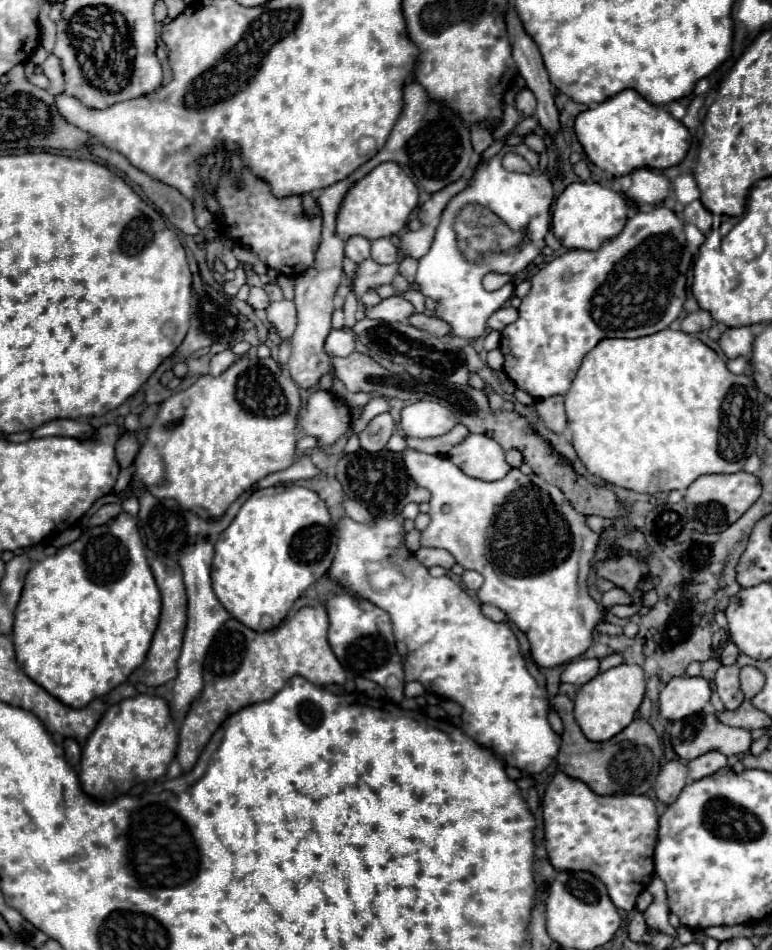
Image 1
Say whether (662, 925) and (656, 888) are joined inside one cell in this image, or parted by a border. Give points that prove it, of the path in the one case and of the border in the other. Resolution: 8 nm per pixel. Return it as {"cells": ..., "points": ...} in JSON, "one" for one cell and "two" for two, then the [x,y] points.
{"cells":"one","points":[[660,907]]}

